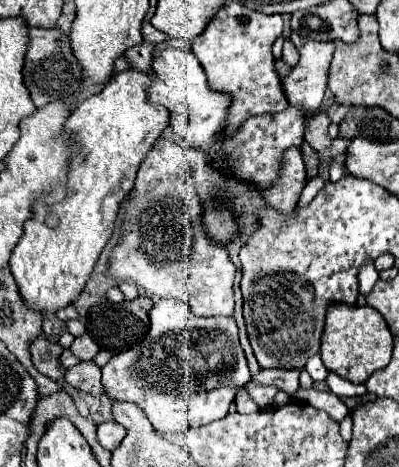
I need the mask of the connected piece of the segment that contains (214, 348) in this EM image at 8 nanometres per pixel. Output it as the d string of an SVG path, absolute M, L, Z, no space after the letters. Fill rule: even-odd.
M160 300L158 304L154 304L148 316L150 328L146 332L146 338L130 350L114 354L110 362L102 366L102 386L106 396L116 402L138 404L158 434L176 434L214 422L214 406L230 406L234 402L236 390L246 386L252 378L244 350L238 342L238 326L234 318L200 318L190 310L190 306L178 300Z

